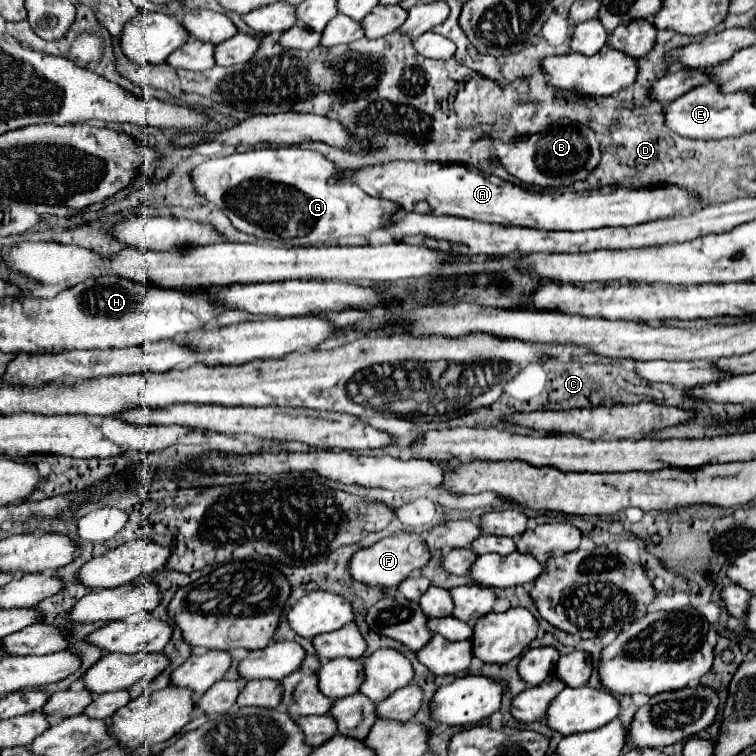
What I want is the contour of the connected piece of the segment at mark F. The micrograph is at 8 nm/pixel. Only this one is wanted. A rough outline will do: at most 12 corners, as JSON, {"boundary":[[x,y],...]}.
{"boundary":[[400,532],[360,548],[350,576],[396,588],[430,560],[420,534]]}

